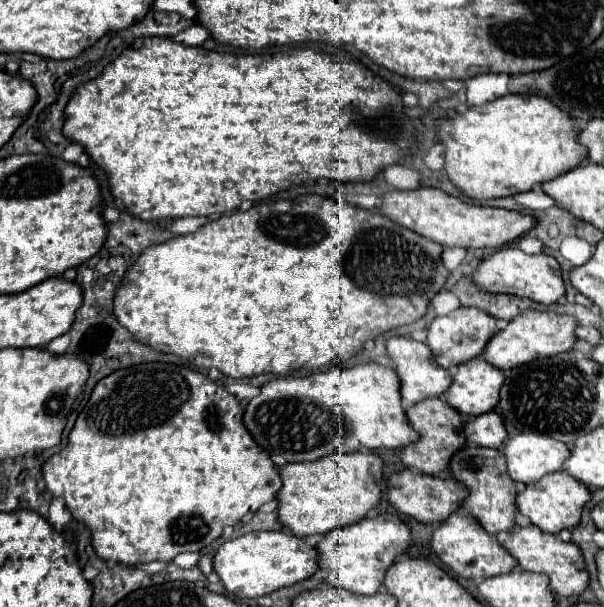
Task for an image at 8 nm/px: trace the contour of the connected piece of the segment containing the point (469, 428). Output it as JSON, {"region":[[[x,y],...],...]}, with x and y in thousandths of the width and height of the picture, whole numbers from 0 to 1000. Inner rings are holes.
{"region":[[[806,679],[796,685],[773,689],[770,722],[773,722],[773,735],[806,735],[826,741],[829,735],[836,735],[836,722],[843,722],[843,715],[826,682]]]}

